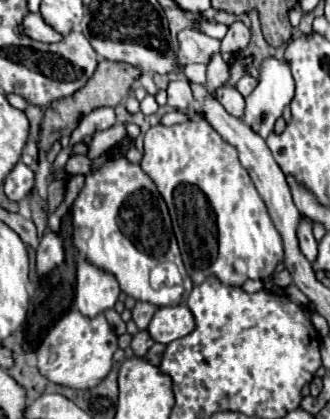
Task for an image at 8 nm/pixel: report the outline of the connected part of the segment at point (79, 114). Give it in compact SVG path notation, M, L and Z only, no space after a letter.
M107 59L99 61L93 77L87 81L85 87L81 87L81 91L75 91L73 95L69 97L63 97L63 99L57 99L53 101L47 111L45 111L45 117L43 117L43 123L41 123L41 133L39 133L39 141L37 141L37 147L39 151L49 151L51 145L65 137L65 135L71 135L71 131L79 125L79 121L91 113L93 109L97 107L115 107L119 105L131 91L131 85L133 81L139 77L139 69L135 67L129 67L127 63L109 63Z

